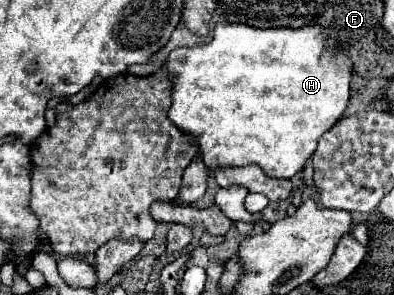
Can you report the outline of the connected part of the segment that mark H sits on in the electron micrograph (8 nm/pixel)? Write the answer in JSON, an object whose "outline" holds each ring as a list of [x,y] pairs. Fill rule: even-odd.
{"outline":[[[312,23],[300,29],[254,29],[248,25],[216,25],[214,29],[214,37],[210,43],[200,43],[194,47],[180,47],[174,49],[166,61],[166,69],[172,73],[178,73],[172,81],[174,81],[174,89],[172,89],[172,109],[170,109],[170,121],[174,125],[178,125],[184,133],[190,133],[192,139],[198,143],[200,153],[204,157],[204,163],[210,169],[216,167],[244,167],[250,163],[260,165],[268,177],[280,177],[280,179],[292,179],[296,173],[300,173],[306,165],[306,161],[314,155],[316,151],[316,143],[318,137],[322,133],[326,133],[328,129],[334,127],[336,121],[340,121],[340,117],[344,115],[346,107],[348,107],[348,99],[350,99],[350,77],[352,77],[352,61],[340,53],[340,49],[336,49],[332,45],[332,41],[328,39],[328,33],[324,31],[324,27],[320,23]]]}

